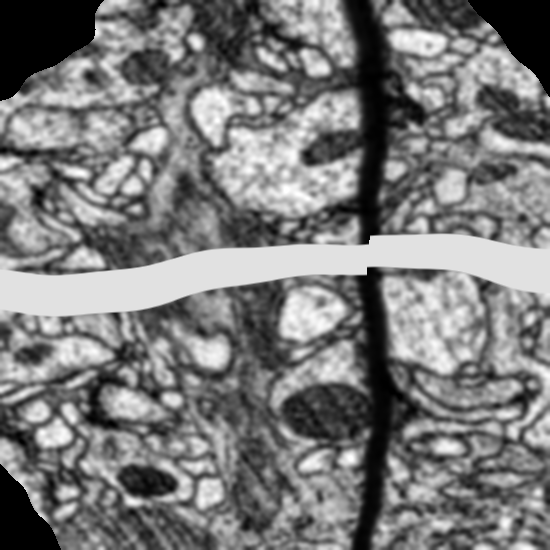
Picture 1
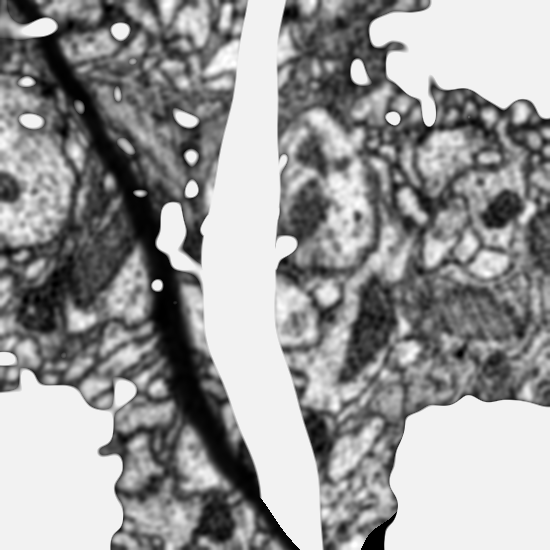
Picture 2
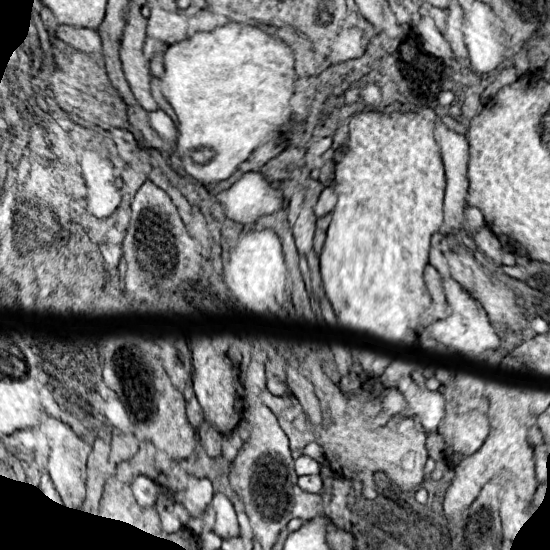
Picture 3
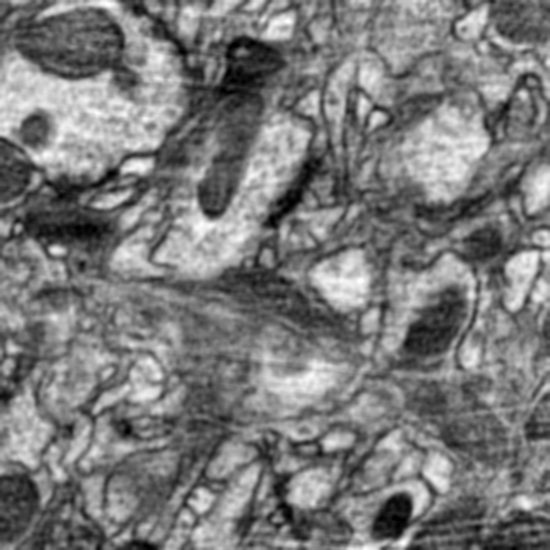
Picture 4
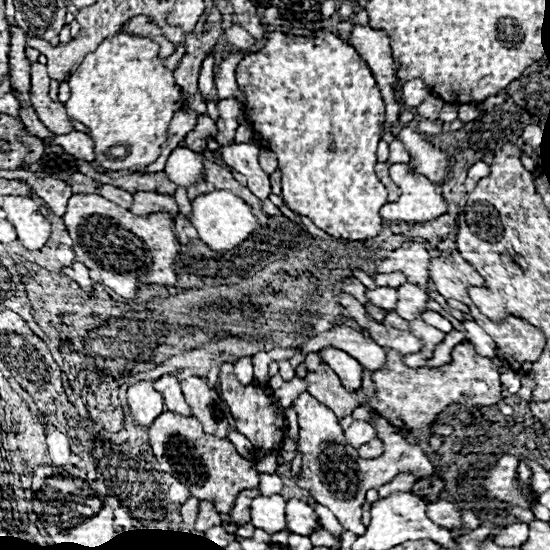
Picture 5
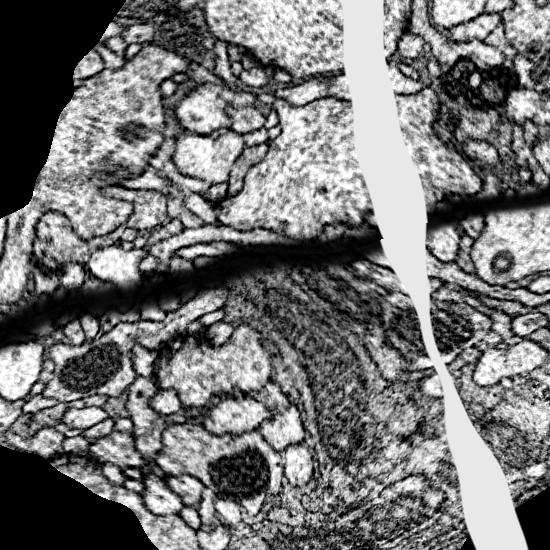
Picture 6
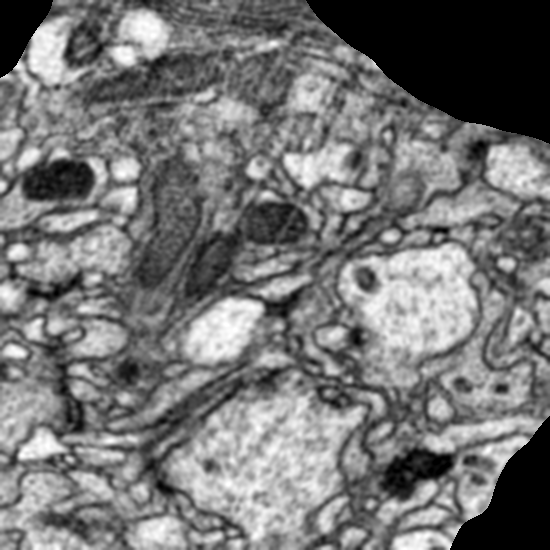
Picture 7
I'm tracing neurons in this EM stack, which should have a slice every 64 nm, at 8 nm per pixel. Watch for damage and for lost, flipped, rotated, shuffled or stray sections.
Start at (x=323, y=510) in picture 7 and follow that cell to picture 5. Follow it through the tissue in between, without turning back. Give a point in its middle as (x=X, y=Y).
(x=373, y=46)

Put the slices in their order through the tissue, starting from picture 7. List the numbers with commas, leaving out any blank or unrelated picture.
7, 6, 3, 5, 1, 4, 2

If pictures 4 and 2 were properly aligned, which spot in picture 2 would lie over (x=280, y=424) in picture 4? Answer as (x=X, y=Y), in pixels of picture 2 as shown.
(x=360, y=159)

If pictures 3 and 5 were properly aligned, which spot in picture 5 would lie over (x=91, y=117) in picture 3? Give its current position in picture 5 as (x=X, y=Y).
(x=10, y=163)

